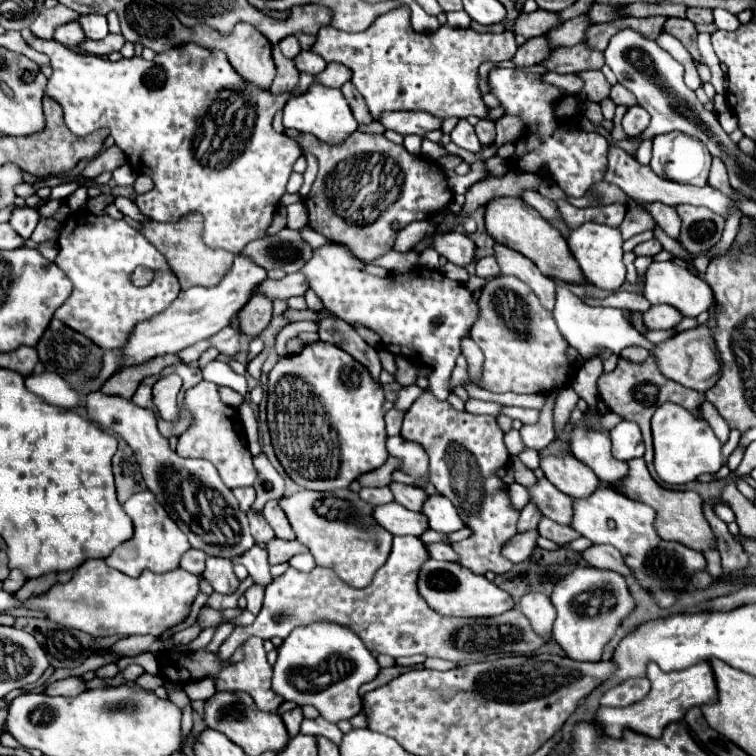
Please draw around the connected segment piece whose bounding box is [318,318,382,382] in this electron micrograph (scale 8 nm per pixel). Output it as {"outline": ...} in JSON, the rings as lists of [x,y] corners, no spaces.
{"outline":[[[324,318],[322,322],[318,322],[320,330],[320,340],[322,342],[328,342],[328,344],[334,344],[338,348],[342,348],[344,352],[348,352],[352,358],[356,358],[362,366],[366,366],[366,370],[370,372],[370,376],[380,382],[380,358],[378,358],[378,352],[368,346],[360,334],[344,320],[336,320],[336,318]]]}

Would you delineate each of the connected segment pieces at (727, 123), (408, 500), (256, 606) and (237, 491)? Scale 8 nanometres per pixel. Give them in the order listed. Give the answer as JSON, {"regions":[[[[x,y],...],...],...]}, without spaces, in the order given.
{"regions":[[[[724,112],[724,114],[718,114],[718,120],[720,120],[720,126],[730,134],[738,128],[738,118],[732,114],[732,112]]],[[[392,484],[390,490],[394,492],[394,500],[402,506],[408,506],[412,512],[420,512],[424,502],[428,500],[428,494],[416,486],[406,486],[406,484]]],[[[252,584],[246,592],[244,592],[246,600],[248,600],[248,606],[246,610],[250,610],[254,616],[260,612],[260,606],[262,606],[262,596],[264,596],[264,588],[260,588],[258,584]]],[[[234,488],[232,492],[234,492],[234,496],[236,496],[238,502],[240,502],[240,510],[248,512],[248,508],[252,506],[252,502],[254,502],[254,498],[256,498],[254,488]]]]}

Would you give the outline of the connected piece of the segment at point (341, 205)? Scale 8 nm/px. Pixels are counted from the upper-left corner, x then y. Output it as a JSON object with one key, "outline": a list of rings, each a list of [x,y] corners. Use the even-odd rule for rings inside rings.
{"outline":[[[354,132],[352,138],[340,146],[322,144],[318,138],[312,138],[312,134],[300,134],[296,142],[302,152],[310,152],[318,160],[318,178],[312,184],[308,198],[304,200],[304,206],[314,208],[312,212],[316,212],[316,220],[310,216],[310,228],[324,234],[330,242],[348,246],[358,258],[366,262],[372,262],[374,258],[392,250],[396,234],[410,222],[430,220],[452,200],[446,176],[434,160],[428,160],[420,154],[410,154],[402,144],[390,142],[384,134]]]}

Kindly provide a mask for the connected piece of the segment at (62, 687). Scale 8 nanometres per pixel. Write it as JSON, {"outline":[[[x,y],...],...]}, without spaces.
{"outline":[[[64,678],[64,680],[46,684],[44,692],[48,696],[78,696],[84,688],[86,688],[86,684],[82,678]]]}

